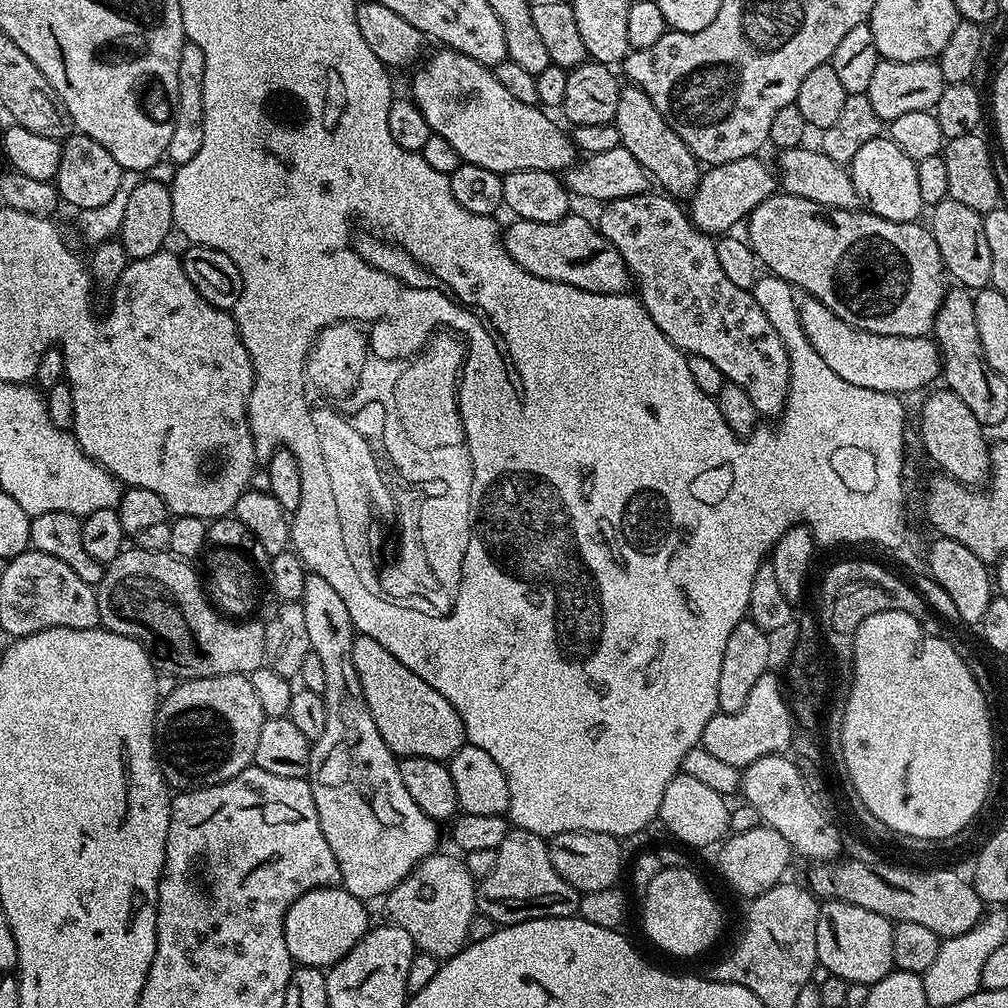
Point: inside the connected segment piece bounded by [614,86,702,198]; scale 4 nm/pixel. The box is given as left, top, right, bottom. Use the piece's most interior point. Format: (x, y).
(643, 131)

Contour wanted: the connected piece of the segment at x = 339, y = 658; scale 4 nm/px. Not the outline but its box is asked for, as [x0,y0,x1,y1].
[298,574,440,902]

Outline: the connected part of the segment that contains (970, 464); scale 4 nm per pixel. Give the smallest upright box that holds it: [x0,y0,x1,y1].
[918,390,989,486]

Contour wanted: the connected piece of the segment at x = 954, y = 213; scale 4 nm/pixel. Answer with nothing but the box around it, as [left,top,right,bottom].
[926,199,992,290]

